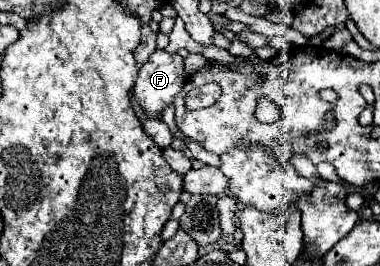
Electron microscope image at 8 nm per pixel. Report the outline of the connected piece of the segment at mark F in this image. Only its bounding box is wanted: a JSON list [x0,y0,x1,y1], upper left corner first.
[133,49,183,119]

